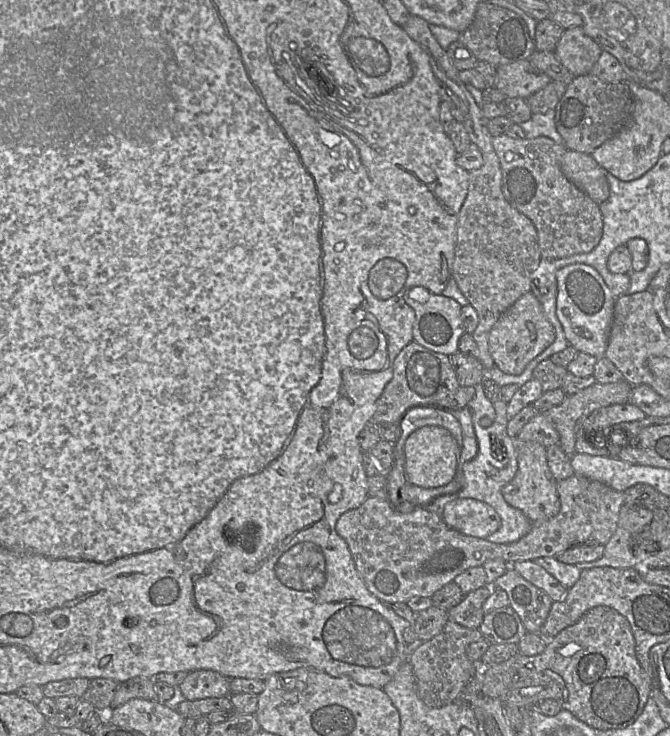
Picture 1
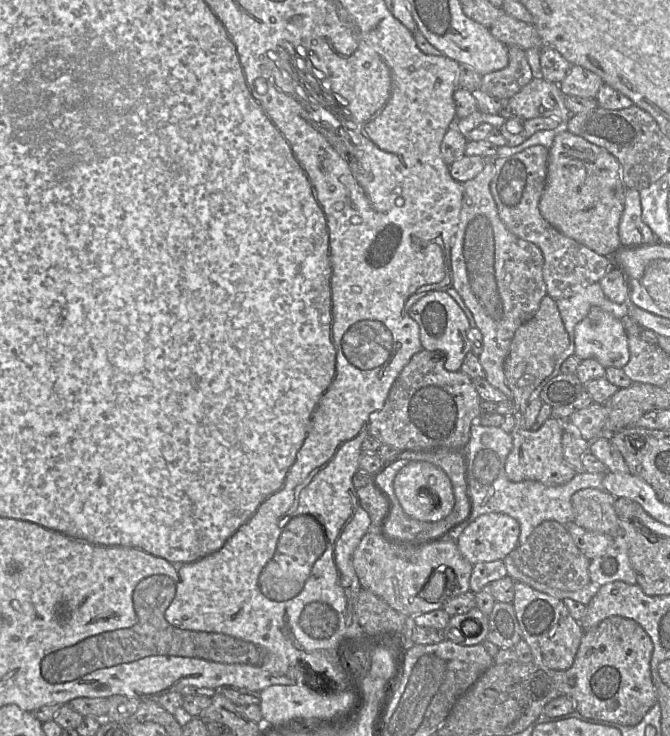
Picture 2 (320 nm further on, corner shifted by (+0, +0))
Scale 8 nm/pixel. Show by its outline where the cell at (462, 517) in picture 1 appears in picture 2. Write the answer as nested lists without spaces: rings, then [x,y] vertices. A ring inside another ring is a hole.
[[[487,513],[471,521],[457,538],[457,546],[471,564],[504,560],[519,545],[518,521],[504,513]]]

